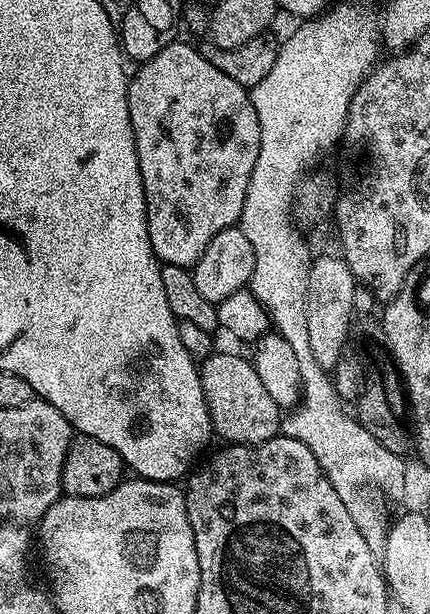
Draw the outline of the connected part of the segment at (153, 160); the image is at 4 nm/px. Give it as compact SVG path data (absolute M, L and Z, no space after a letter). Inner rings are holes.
M175 39L159 55L151 59L140 62L136 66L137 74L129 77L129 94L127 103L129 104L129 114L131 115L131 127L135 135L135 151L139 159L139 171L143 179L143 191L145 192L145 210L147 211L147 231L151 239L153 253L158 262L175 267L183 267L192 270L193 264L207 251L207 243L219 235L219 231L232 229L240 222L243 211L243 199L247 199L247 183L251 183L251 171L255 171L255 159L259 155L261 140L259 139L259 119L255 115L255 107L249 98L250 90L245 89L235 79L223 75L219 67L207 63L207 59L201 54L200 48L188 45L182 39Z

